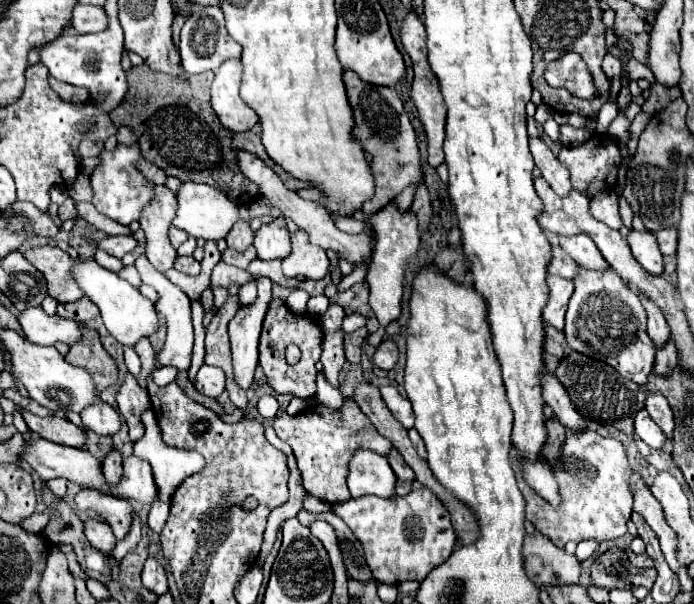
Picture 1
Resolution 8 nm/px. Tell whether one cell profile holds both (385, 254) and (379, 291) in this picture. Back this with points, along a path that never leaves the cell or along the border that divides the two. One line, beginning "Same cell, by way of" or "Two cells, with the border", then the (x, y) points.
Same cell, by way of (391, 273)

